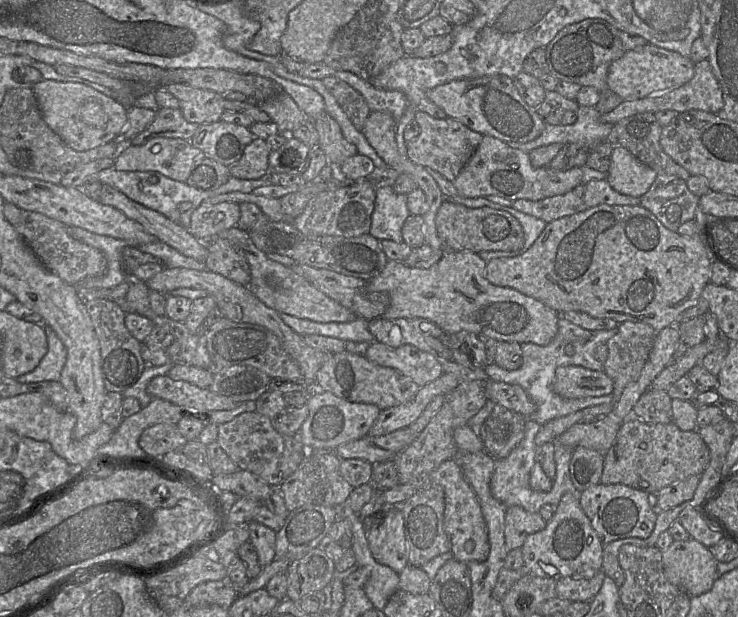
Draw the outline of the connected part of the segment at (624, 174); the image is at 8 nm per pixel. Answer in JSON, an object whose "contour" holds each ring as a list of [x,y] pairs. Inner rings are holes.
{"contour":[[[614,146],[606,175],[614,190],[640,198],[649,190],[657,175],[654,169],[639,161],[629,150]]]}

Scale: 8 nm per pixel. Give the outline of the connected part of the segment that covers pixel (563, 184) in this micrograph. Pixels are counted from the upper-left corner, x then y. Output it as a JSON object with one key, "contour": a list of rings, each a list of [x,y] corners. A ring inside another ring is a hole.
{"contour":[[[483,136],[477,149],[453,181],[458,196],[477,198],[496,196],[509,201],[526,199],[538,201],[564,194],[582,184],[583,172],[580,167],[565,171],[551,169],[548,166],[533,167],[529,154],[509,146],[508,143],[492,136]]]}

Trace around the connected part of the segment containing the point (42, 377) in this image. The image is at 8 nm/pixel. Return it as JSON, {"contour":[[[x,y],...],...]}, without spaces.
{"contour":[[[45,325],[44,329],[48,341],[48,352],[39,367],[34,372],[18,378],[19,382],[60,381],[62,370],[67,361],[67,349],[50,326]]]}

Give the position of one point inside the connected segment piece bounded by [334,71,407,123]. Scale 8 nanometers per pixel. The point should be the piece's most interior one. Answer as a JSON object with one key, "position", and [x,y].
{"position":[393,102]}

